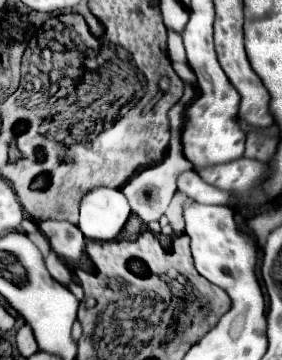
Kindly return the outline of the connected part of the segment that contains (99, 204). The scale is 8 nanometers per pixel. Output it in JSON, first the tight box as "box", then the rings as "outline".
{"box":[78,188,130,240],"outline":[[[94,188],[80,200],[78,228],[90,240],[114,240],[130,216],[126,196],[116,188]]]}

